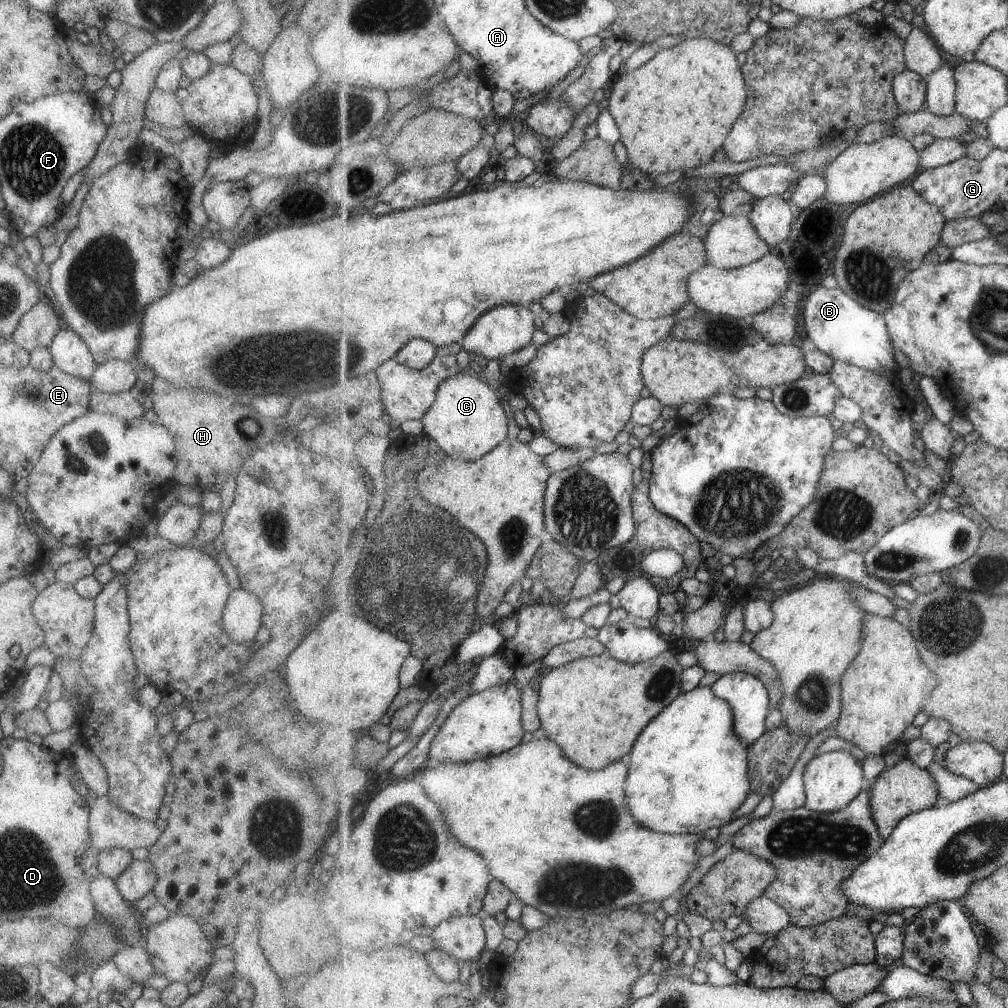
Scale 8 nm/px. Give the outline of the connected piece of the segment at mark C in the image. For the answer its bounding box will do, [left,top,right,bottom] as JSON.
[421,371,509,460]

